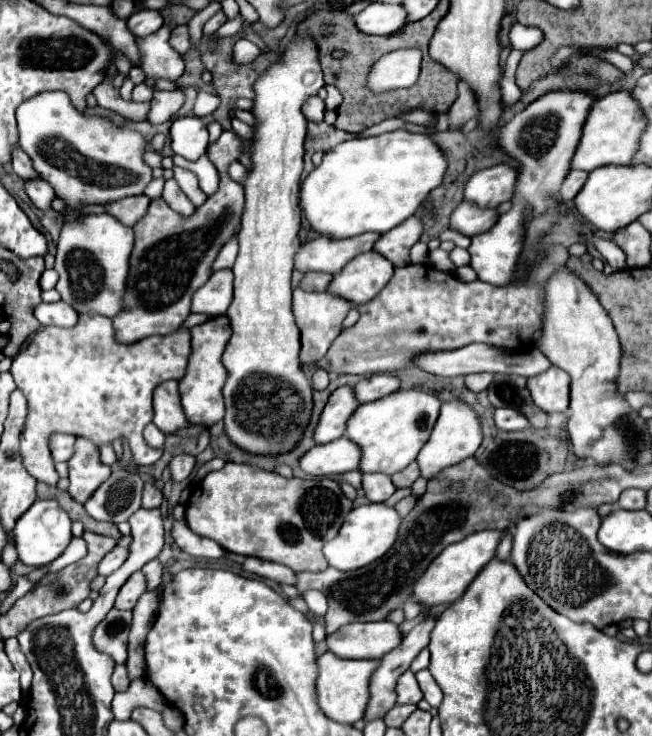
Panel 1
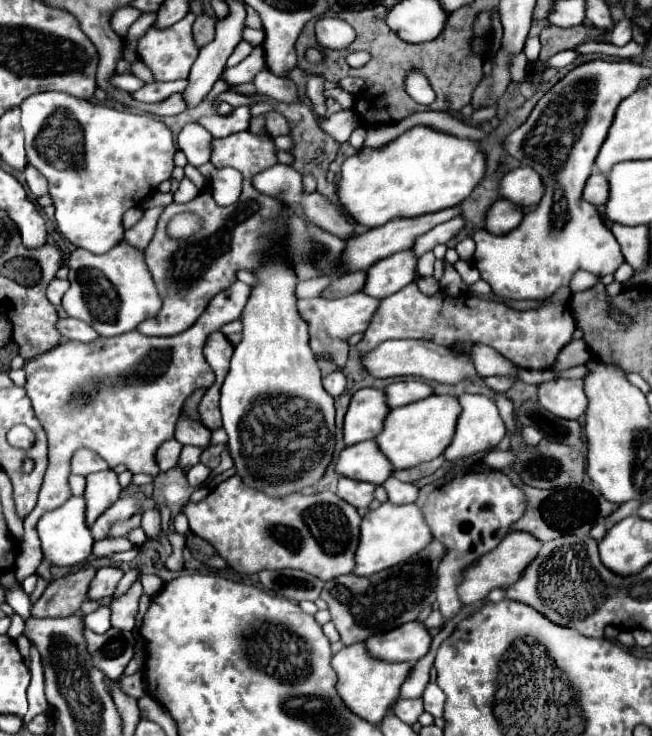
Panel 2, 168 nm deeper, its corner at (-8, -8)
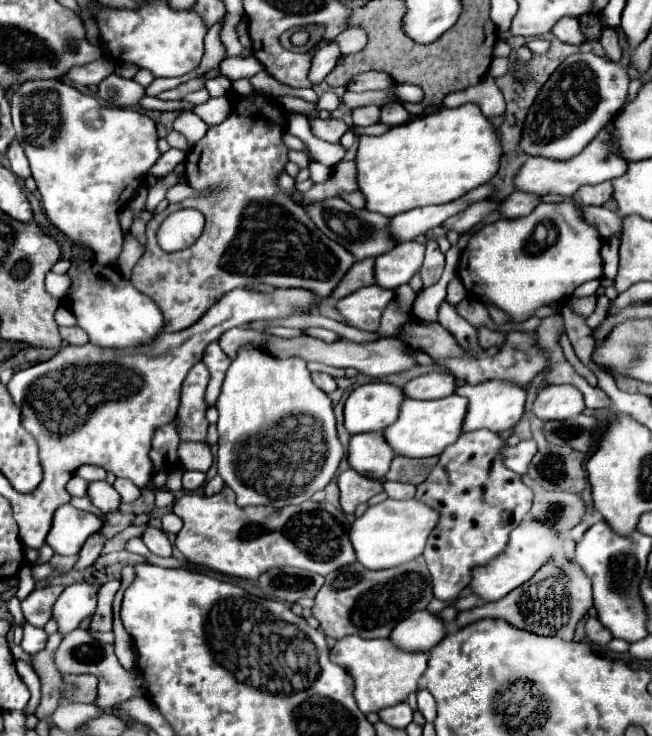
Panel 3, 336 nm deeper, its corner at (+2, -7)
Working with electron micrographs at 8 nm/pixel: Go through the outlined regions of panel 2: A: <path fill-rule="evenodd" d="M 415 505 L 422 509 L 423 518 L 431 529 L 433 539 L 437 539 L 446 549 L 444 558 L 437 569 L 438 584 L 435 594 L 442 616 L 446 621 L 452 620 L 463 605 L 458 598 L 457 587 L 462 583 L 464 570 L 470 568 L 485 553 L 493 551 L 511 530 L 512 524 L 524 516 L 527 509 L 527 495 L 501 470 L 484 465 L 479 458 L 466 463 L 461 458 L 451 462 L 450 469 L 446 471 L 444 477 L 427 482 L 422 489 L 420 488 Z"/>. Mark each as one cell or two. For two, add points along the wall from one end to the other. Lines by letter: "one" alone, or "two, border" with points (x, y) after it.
A: one

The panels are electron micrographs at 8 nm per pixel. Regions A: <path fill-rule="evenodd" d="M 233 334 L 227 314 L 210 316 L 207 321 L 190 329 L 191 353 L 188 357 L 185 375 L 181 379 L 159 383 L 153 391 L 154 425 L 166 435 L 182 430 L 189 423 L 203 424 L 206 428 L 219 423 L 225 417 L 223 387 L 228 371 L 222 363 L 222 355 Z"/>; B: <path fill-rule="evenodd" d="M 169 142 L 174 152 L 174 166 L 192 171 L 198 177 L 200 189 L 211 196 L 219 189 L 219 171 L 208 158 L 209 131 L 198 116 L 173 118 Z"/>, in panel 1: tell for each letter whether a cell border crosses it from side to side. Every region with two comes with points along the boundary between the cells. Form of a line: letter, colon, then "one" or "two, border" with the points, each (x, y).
A: two, border (177, 380), (181, 409), (189, 422)
B: two, border (206, 154), (204, 153), (194, 160), (178, 154), (175, 155)

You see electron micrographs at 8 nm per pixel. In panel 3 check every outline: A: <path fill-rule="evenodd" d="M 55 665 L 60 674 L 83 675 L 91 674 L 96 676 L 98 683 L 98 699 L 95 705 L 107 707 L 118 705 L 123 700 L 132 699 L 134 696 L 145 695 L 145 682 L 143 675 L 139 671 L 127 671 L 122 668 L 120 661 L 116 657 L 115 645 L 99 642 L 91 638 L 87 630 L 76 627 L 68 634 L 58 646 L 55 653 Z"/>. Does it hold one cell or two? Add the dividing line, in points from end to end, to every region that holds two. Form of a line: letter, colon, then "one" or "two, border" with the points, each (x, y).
A: one

